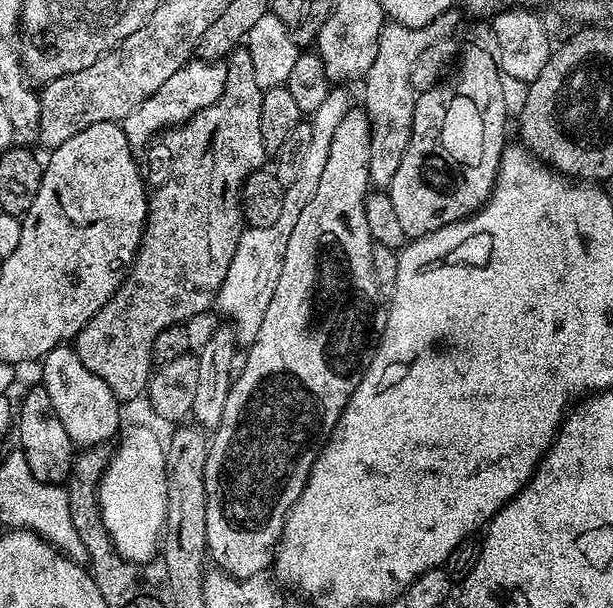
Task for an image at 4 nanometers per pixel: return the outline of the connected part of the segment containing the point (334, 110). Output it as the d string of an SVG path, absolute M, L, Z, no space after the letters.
M332 89L325 97L325 101L321 101L321 105L317 105L317 109L310 112L309 122L313 139L309 141L309 150L301 169L297 173L297 181L293 181L293 185L289 185L283 192L284 207L278 214L277 221L268 228L247 227L237 241L233 261L229 261L229 273L225 273L225 281L221 281L221 289L215 297L214 306L217 311L219 307L220 313L227 318L224 320L234 327L240 344L249 345L255 339L255 334L249 333L249 329L253 329L255 321L243 321L243 317L259 317L259 315L265 317L265 309L269 309L269 301L273 301L273 293L277 293L277 277L281 277L281 265L285 257L285 245L289 245L289 233L293 233L293 225L297 225L297 217L301 217L301 209L305 209L305 205L313 197L313 192L317 189L317 181L321 181L321 173L325 169L325 161L329 157L329 145L333 141L333 133L337 133L337 125L341 125L341 121L347 116L347 112L352 110L353 103L343 91L346 90Z

